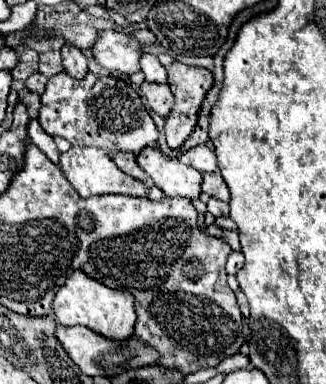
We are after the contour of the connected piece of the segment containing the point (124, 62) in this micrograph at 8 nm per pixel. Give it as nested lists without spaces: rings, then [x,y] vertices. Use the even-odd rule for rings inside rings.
[[[104,30],[92,48],[94,58],[108,70],[132,76],[140,72],[140,58],[144,46],[156,44],[156,36],[150,30],[134,30],[130,34],[118,30]]]

